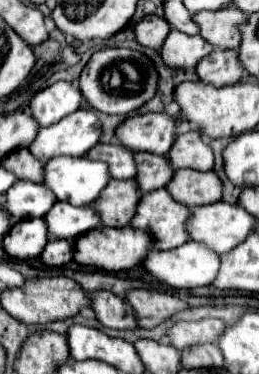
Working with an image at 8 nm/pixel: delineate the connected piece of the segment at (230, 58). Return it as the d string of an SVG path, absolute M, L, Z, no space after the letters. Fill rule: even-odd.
M213 49L207 57L203 57L203 61L199 61L197 75L201 83L225 87L237 83L243 77L243 67L239 67L237 51Z

